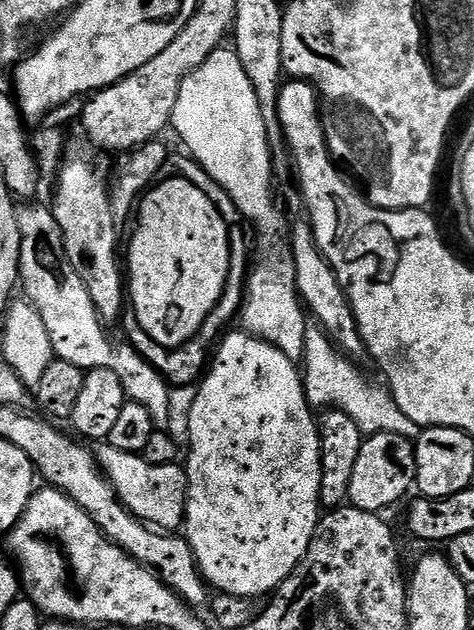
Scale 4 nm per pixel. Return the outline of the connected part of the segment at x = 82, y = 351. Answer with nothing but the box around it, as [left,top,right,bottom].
[16,202,172,426]

